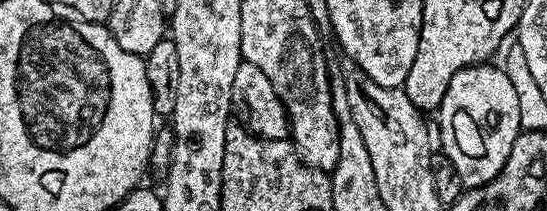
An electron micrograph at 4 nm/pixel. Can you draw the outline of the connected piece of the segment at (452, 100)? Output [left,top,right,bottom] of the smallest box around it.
[437,62,521,189]

